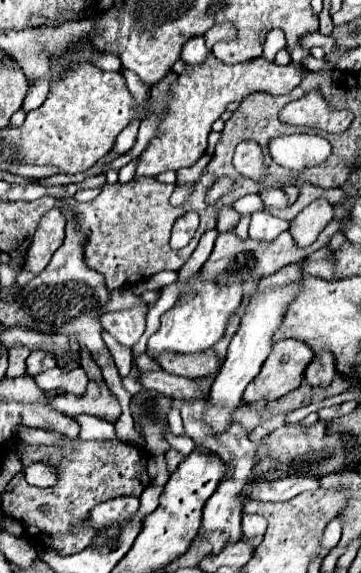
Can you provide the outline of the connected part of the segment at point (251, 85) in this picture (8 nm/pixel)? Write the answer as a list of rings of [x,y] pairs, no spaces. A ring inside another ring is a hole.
[[[224,23],[209,29],[205,33],[205,41],[209,47],[209,57],[203,65],[189,67],[191,75],[183,75],[173,83],[167,101],[167,115],[159,125],[157,135],[151,139],[149,145],[139,156],[139,167],[135,177],[155,177],[169,169],[181,169],[193,165],[207,149],[207,137],[211,133],[211,125],[215,123],[221,113],[225,113],[229,103],[241,103],[251,93],[269,93],[269,95],[287,95],[299,83],[301,77],[307,73],[305,65],[287,65],[281,67],[277,63],[265,61],[263,56],[237,65],[221,63],[213,57],[212,47],[217,38],[232,38],[236,35],[236,28],[232,23]],[[163,133],[163,137],[159,137]]]

